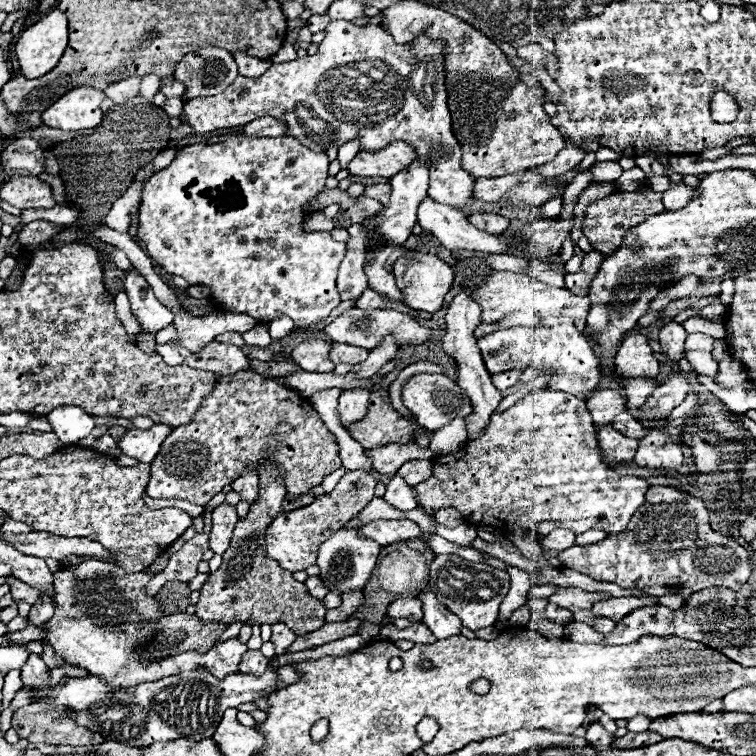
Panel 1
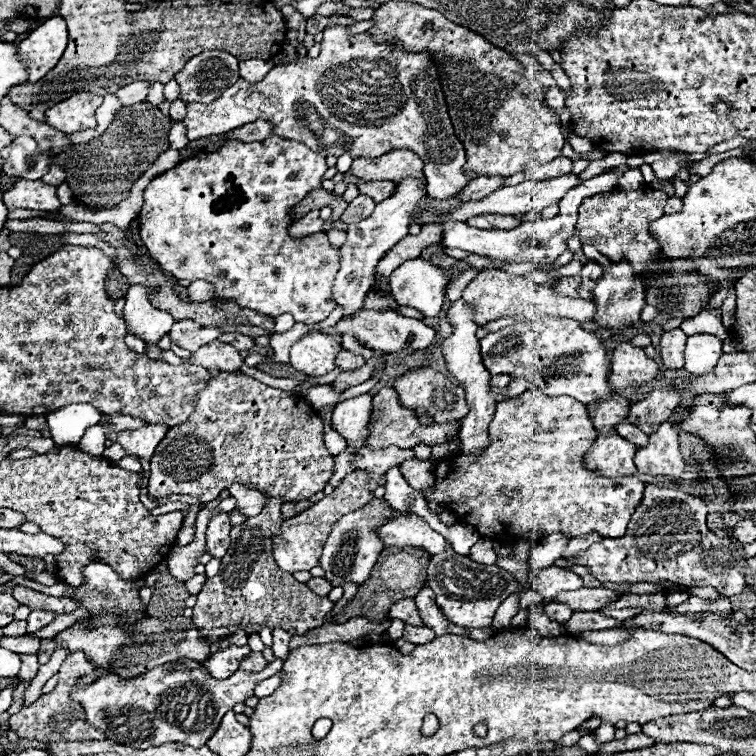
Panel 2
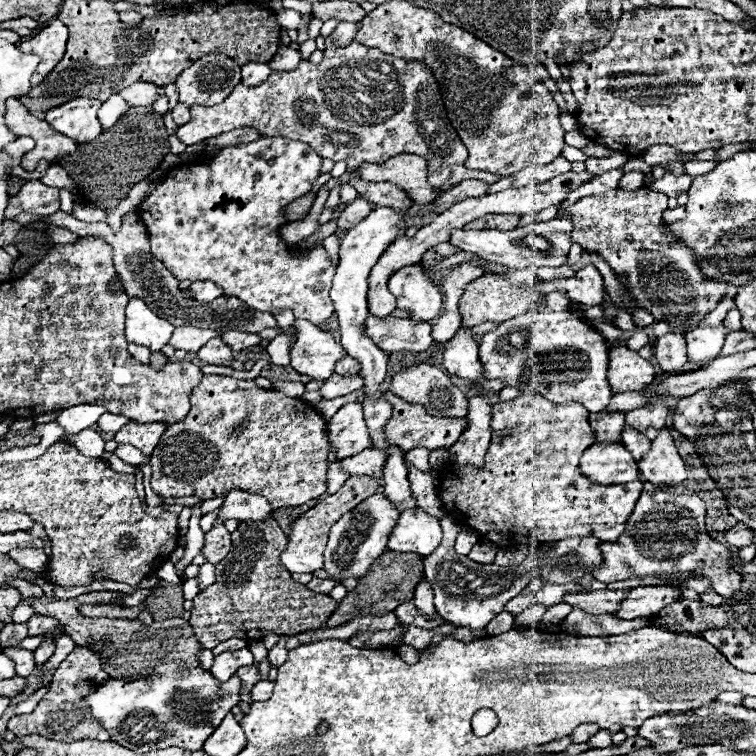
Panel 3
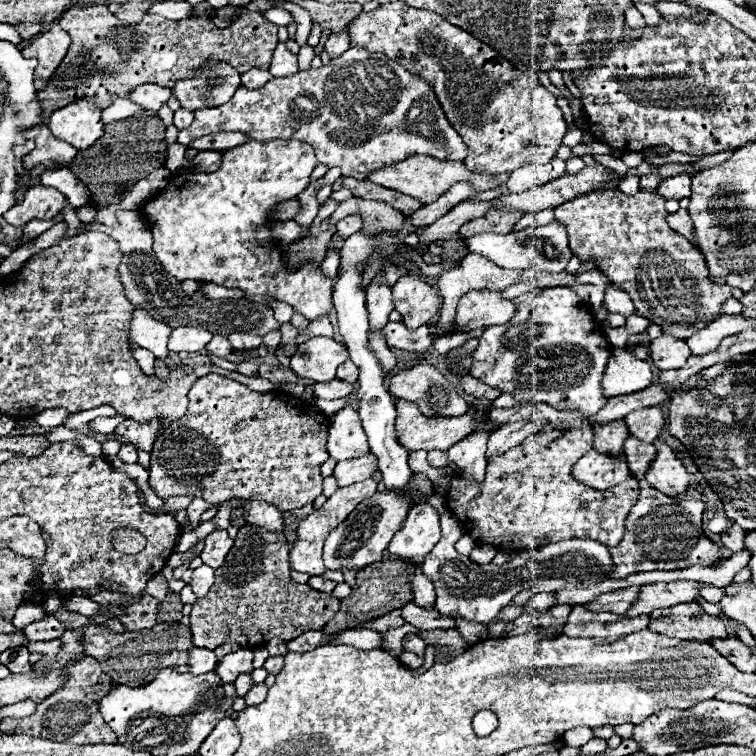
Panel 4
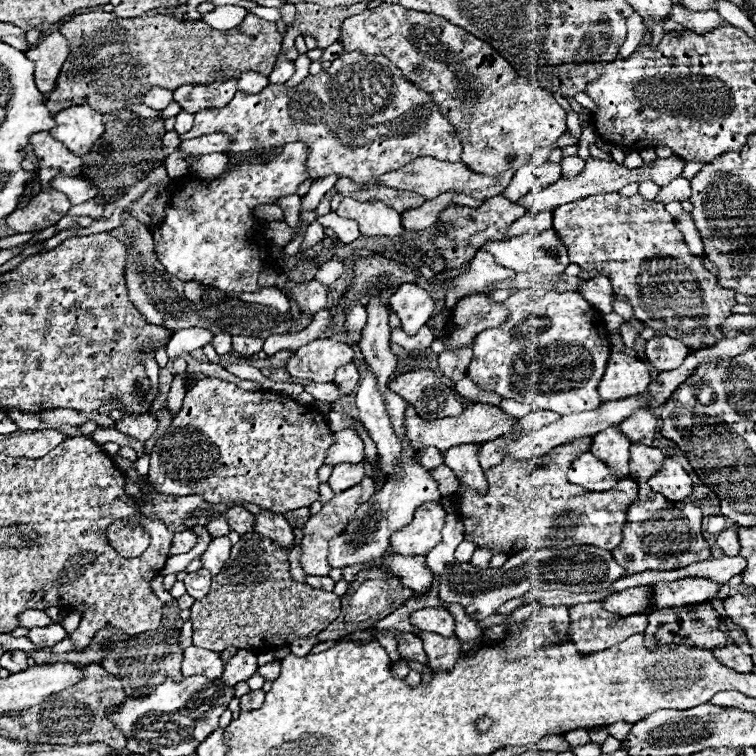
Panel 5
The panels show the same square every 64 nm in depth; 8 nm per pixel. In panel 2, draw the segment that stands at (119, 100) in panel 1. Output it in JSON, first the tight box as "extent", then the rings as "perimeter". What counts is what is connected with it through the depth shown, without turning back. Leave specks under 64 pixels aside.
{"extent":[116,82,148,106],"perimeter":[[[132,82],[128,86],[122,86],[116,92],[116,96],[124,106],[146,102],[146,98],[148,98],[148,82]]]}

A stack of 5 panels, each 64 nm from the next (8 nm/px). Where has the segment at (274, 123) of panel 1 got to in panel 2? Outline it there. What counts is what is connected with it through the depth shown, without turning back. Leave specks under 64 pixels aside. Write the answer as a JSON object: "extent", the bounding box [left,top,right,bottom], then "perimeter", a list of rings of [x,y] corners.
{"extent":[226,120,272,142],"perimeter":[[[256,120],[252,124],[246,124],[238,130],[230,130],[226,134],[226,140],[238,140],[238,142],[254,142],[254,140],[264,140],[272,136],[272,124],[266,120]]]}

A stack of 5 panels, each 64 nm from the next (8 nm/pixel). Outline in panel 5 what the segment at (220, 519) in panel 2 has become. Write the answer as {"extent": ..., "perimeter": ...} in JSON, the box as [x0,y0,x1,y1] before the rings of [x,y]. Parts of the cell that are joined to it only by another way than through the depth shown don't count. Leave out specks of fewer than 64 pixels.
{"extent":[202,536,232,576],"perimeter":[[[222,536],[222,538],[214,538],[212,542],[210,542],[210,546],[206,548],[206,552],[202,554],[202,566],[212,574],[212,576],[218,576],[218,572],[220,572],[220,568],[226,564],[226,560],[228,560],[228,554],[230,554],[230,548],[232,548],[232,544],[230,544],[230,540],[226,538],[226,536]]]}

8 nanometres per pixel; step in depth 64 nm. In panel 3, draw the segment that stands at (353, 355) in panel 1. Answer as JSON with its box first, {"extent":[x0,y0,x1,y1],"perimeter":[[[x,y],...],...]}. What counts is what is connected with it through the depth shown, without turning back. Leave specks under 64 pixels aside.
{"extent":[336,356,360,376],"perimeter":[[[350,356],[342,358],[342,360],[336,364],[336,374],[340,374],[340,376],[354,376],[354,374],[358,374],[358,372],[360,372],[360,364],[354,362]]]}

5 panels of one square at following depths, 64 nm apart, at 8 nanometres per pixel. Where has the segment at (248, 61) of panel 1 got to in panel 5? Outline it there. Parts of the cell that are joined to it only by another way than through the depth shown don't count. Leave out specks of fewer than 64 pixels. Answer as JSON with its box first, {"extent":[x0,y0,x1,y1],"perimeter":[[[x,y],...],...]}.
{"extent":[238,72,268,92],"perimeter":[[[244,72],[238,80],[238,90],[242,92],[262,92],[268,86],[268,78],[258,72]]]}

